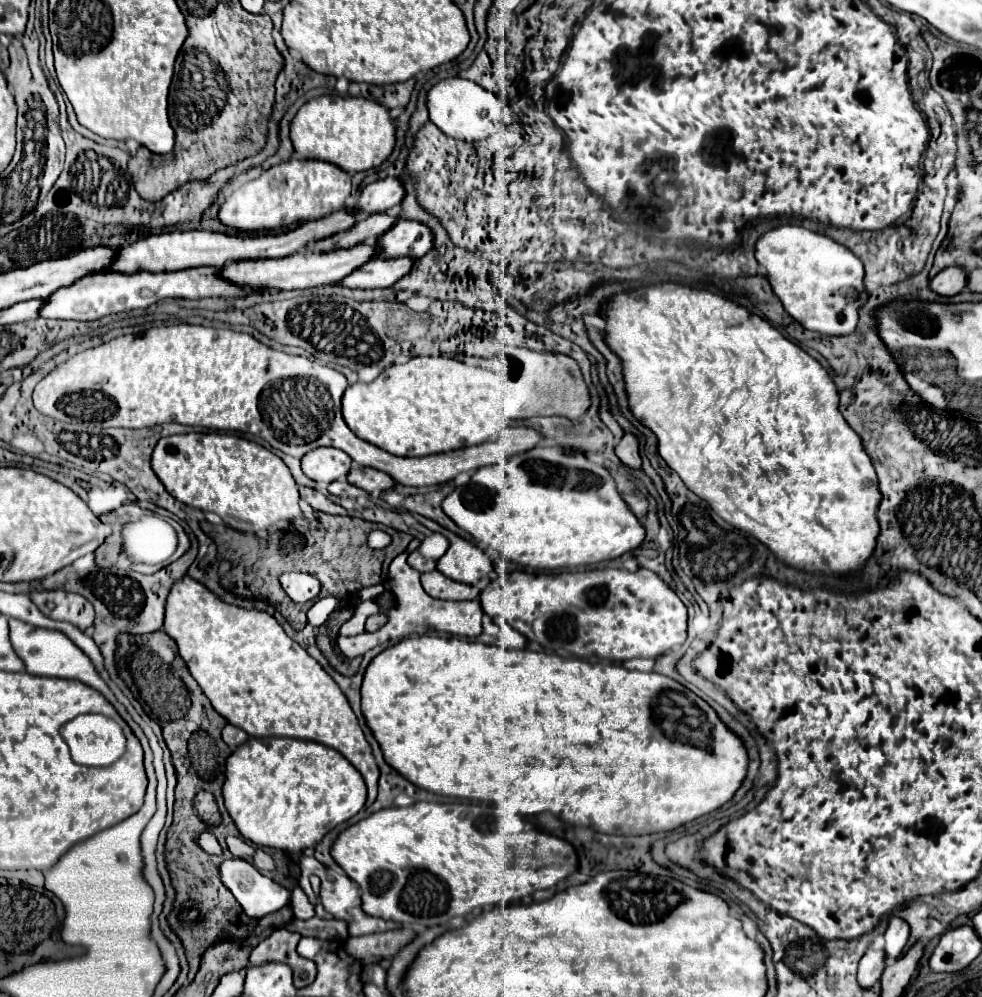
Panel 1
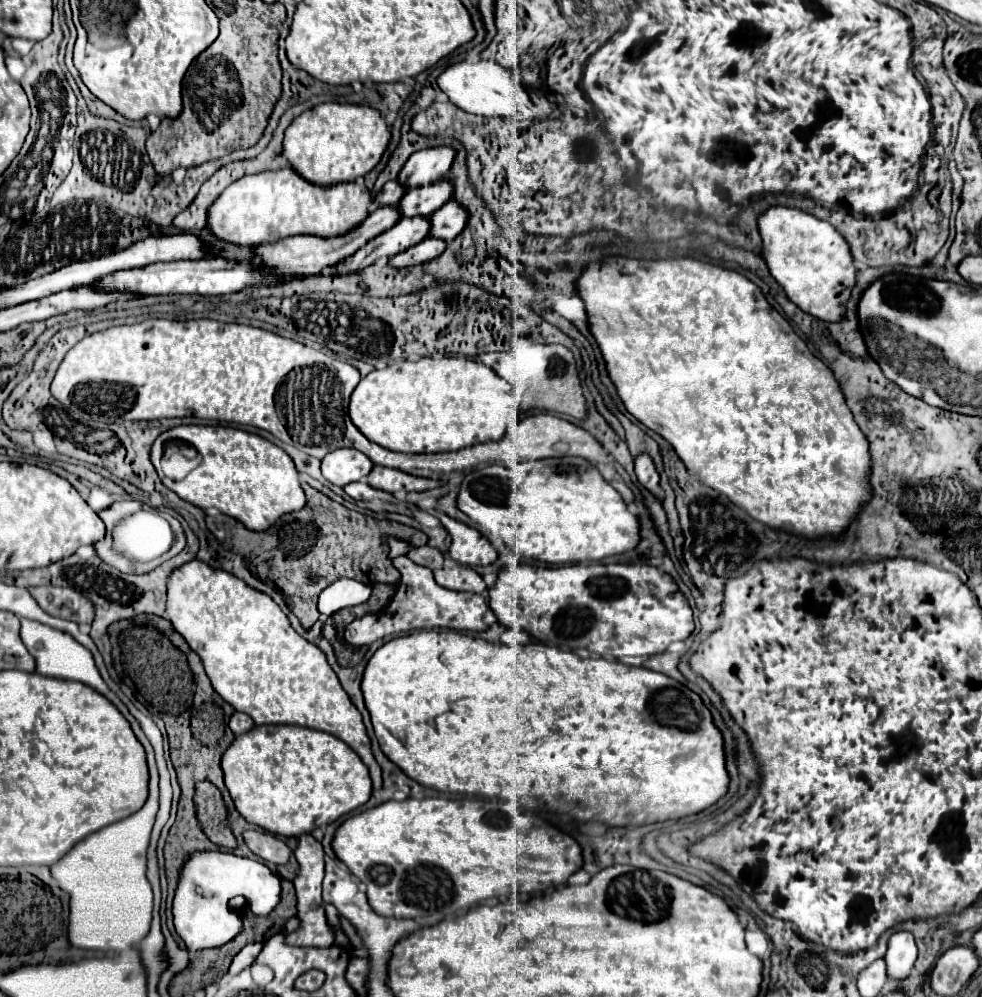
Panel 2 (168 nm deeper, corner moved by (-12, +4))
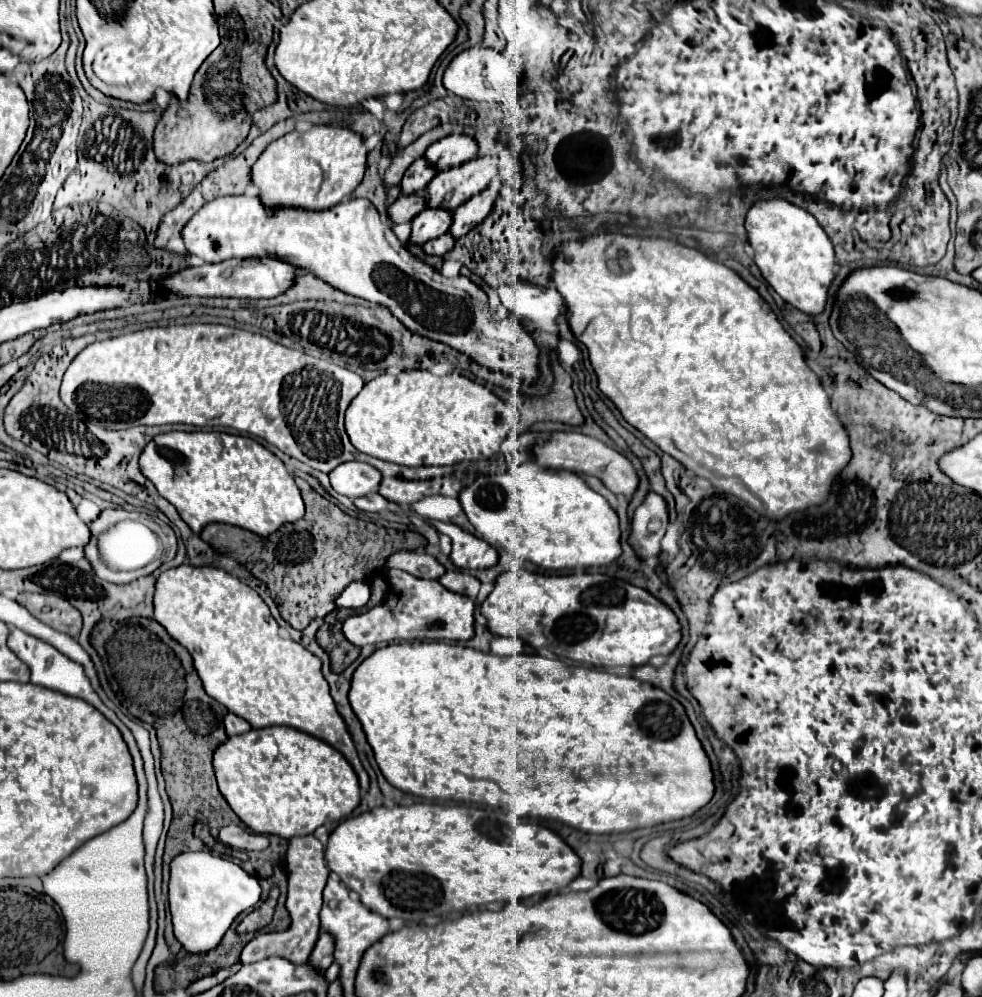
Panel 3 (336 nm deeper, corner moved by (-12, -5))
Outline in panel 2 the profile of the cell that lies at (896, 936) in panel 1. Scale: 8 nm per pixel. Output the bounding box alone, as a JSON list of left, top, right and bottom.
[886,931,916,981]

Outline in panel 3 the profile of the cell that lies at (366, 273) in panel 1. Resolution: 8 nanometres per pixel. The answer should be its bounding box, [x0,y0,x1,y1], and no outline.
[422,234,454,256]

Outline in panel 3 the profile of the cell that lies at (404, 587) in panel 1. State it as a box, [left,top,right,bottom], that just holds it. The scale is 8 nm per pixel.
[344,570,474,648]

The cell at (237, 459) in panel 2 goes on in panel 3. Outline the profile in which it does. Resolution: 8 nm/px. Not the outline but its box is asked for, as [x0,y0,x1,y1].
[140,432,304,536]

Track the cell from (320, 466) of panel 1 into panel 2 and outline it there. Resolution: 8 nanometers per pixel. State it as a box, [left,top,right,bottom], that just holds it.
[322,449,374,487]

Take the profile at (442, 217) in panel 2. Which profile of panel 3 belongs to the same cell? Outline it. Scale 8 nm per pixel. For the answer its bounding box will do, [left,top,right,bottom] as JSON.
[450,188,494,238]

